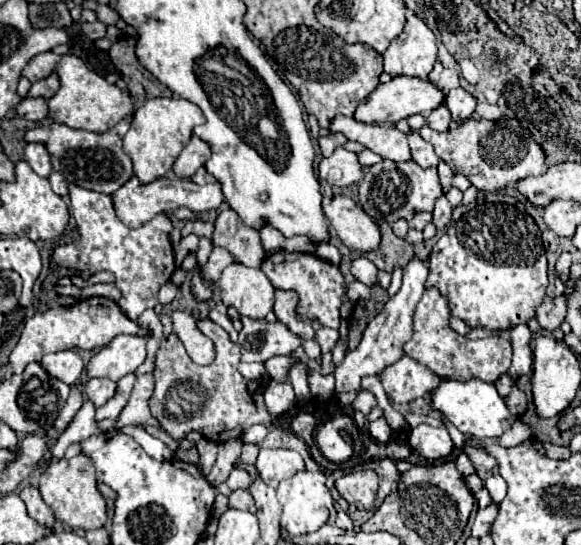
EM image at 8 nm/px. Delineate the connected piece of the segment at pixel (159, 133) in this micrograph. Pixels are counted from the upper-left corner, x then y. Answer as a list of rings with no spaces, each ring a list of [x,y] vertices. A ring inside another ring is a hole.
[[[179,96],[171,98],[151,98],[145,100],[143,106],[137,108],[133,114],[133,122],[129,132],[123,138],[123,150],[133,162],[133,172],[139,178],[141,184],[149,184],[161,176],[173,166],[175,158],[181,154],[181,150],[189,144],[193,128],[197,124],[203,124],[205,116],[201,110]]]

